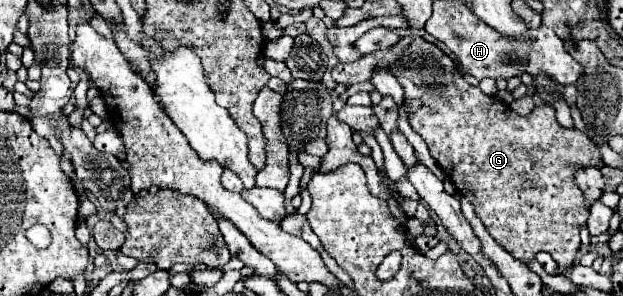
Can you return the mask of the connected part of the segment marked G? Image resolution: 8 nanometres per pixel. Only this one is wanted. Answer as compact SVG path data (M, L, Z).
M404 36L388 50L378 50L354 62L338 64L332 68L332 78L338 84L352 86L370 80L378 68L384 68L398 78L408 102L422 102L416 112L408 112L412 130L424 138L432 158L452 180L454 188L474 204L494 240L524 264L534 260L538 252L548 252L558 268L570 268L580 250L580 226L588 220L588 206L584 192L574 184L574 170L580 166L600 168L604 164L594 142L590 142L580 130L560 126L556 110L550 104L536 106L528 116L520 116L496 96L486 96L478 86L472 86L462 78L456 70L456 62L446 52L420 36Z

